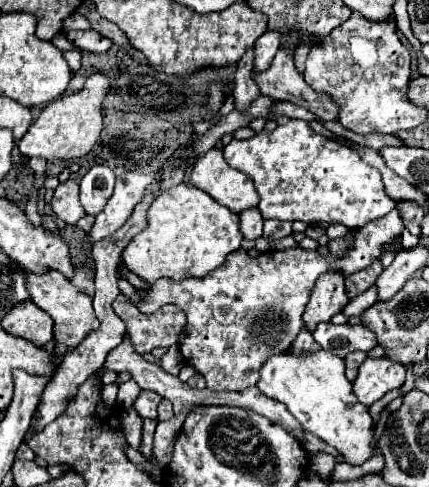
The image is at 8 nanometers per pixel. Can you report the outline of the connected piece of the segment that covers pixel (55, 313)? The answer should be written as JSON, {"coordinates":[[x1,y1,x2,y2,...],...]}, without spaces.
{"coordinates":[[51,270,51,274,25,274,25,286,33,304,45,310,55,322,55,342,57,342,55,354,57,356,63,356,69,348,75,348,79,342,83,342,83,338,87,338,91,330,95,330,95,326,99,326,99,320,95,318,95,312,91,306,91,298,87,294,81,294,57,270]]}

